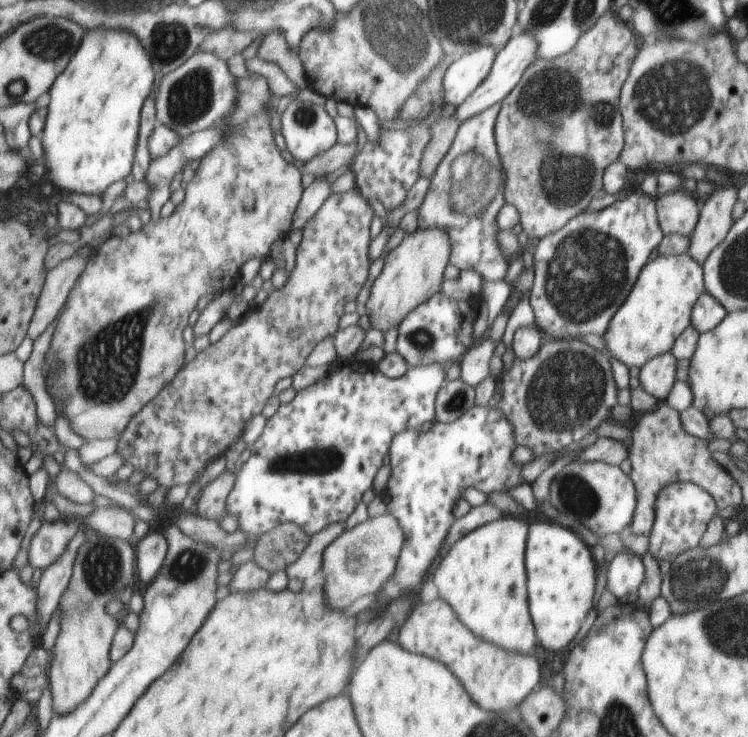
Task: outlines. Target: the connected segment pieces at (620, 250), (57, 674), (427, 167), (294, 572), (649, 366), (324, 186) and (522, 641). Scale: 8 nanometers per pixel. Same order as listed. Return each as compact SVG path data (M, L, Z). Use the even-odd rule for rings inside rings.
M640 190L628 192L597 212L579 213L558 231L535 241L531 249L534 282L528 301L543 337L561 340L605 334L641 266L660 243L655 205Z
M103 535L103 544L92 544L89 540L81 546L71 582L60 600L60 633L52 648L55 658L48 676L54 716L70 715L86 703L103 677L111 672L109 652L119 621L118 616L107 612L107 604L117 600L119 594L137 580L137 569L138 553L134 543Z
M448 116L429 126L432 138L422 155L422 174L430 177L451 146L460 125L453 116Z
M345 522L330 524L329 527L319 530L309 537L307 548L301 552L299 558L284 568L287 578L297 578L305 580L311 578L319 568L323 560L323 550L332 541L345 530Z
M669 352L650 358L639 368L638 385L655 400L663 400L676 381L676 358Z
M322 173L315 174L312 183L301 192L297 210L293 214L295 228L291 228L292 231L302 230L307 220L317 212L330 195L330 184L326 182L325 177L326 175Z
M513 515L486 522L452 544L430 574L438 598L447 601L475 636L523 656L537 648L525 592L523 550L527 526L523 517Z

